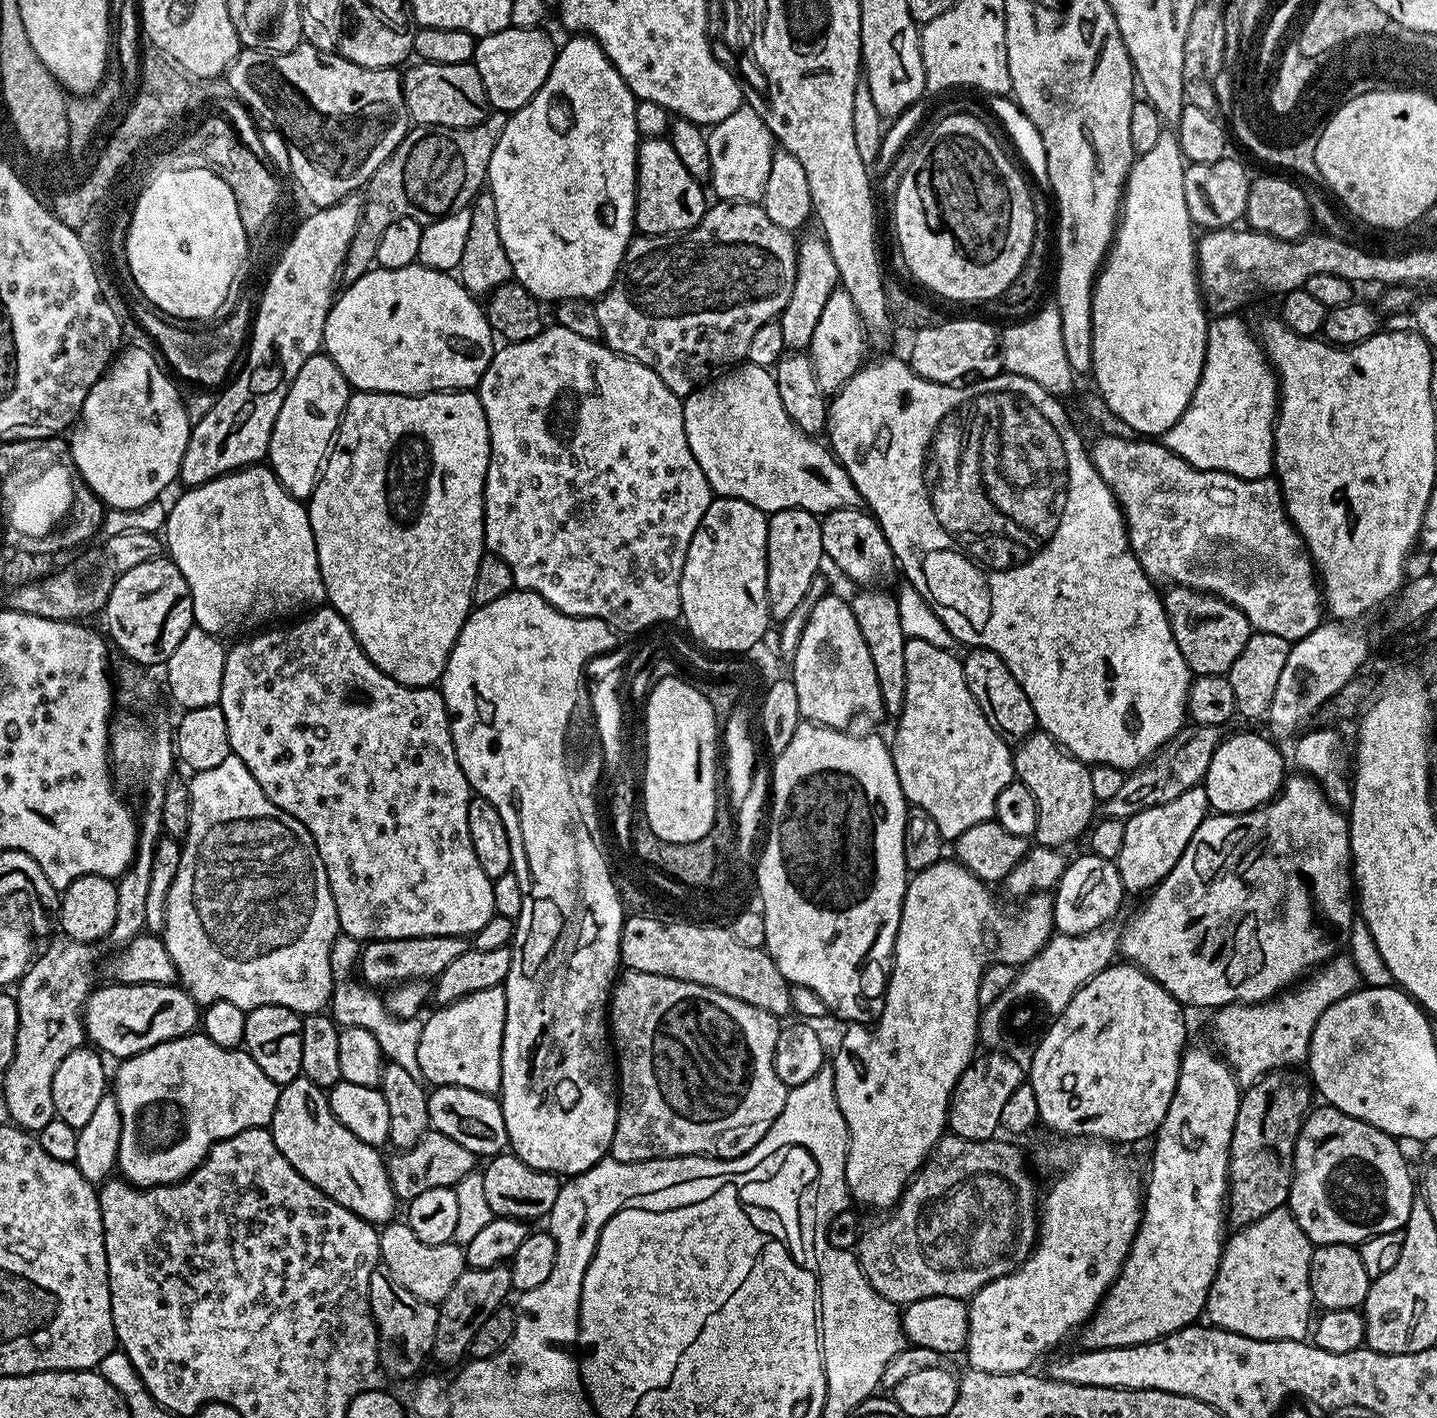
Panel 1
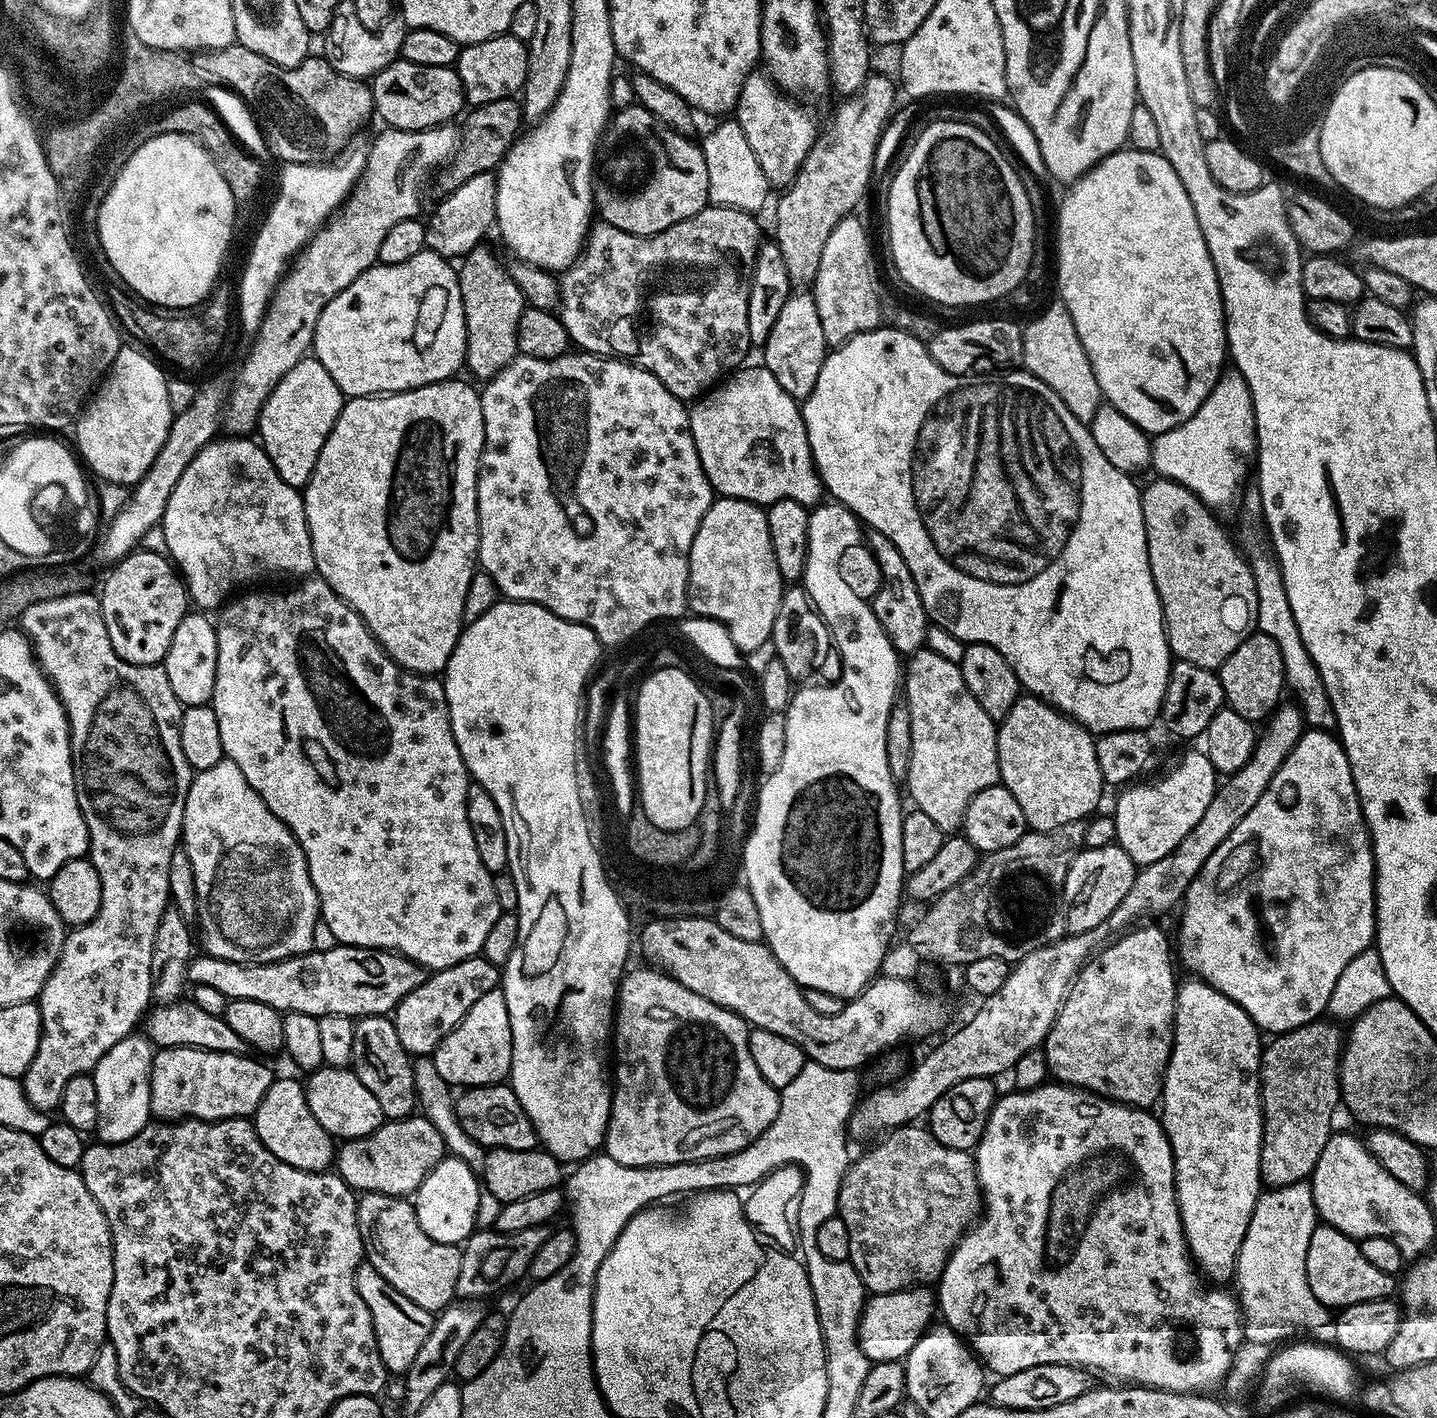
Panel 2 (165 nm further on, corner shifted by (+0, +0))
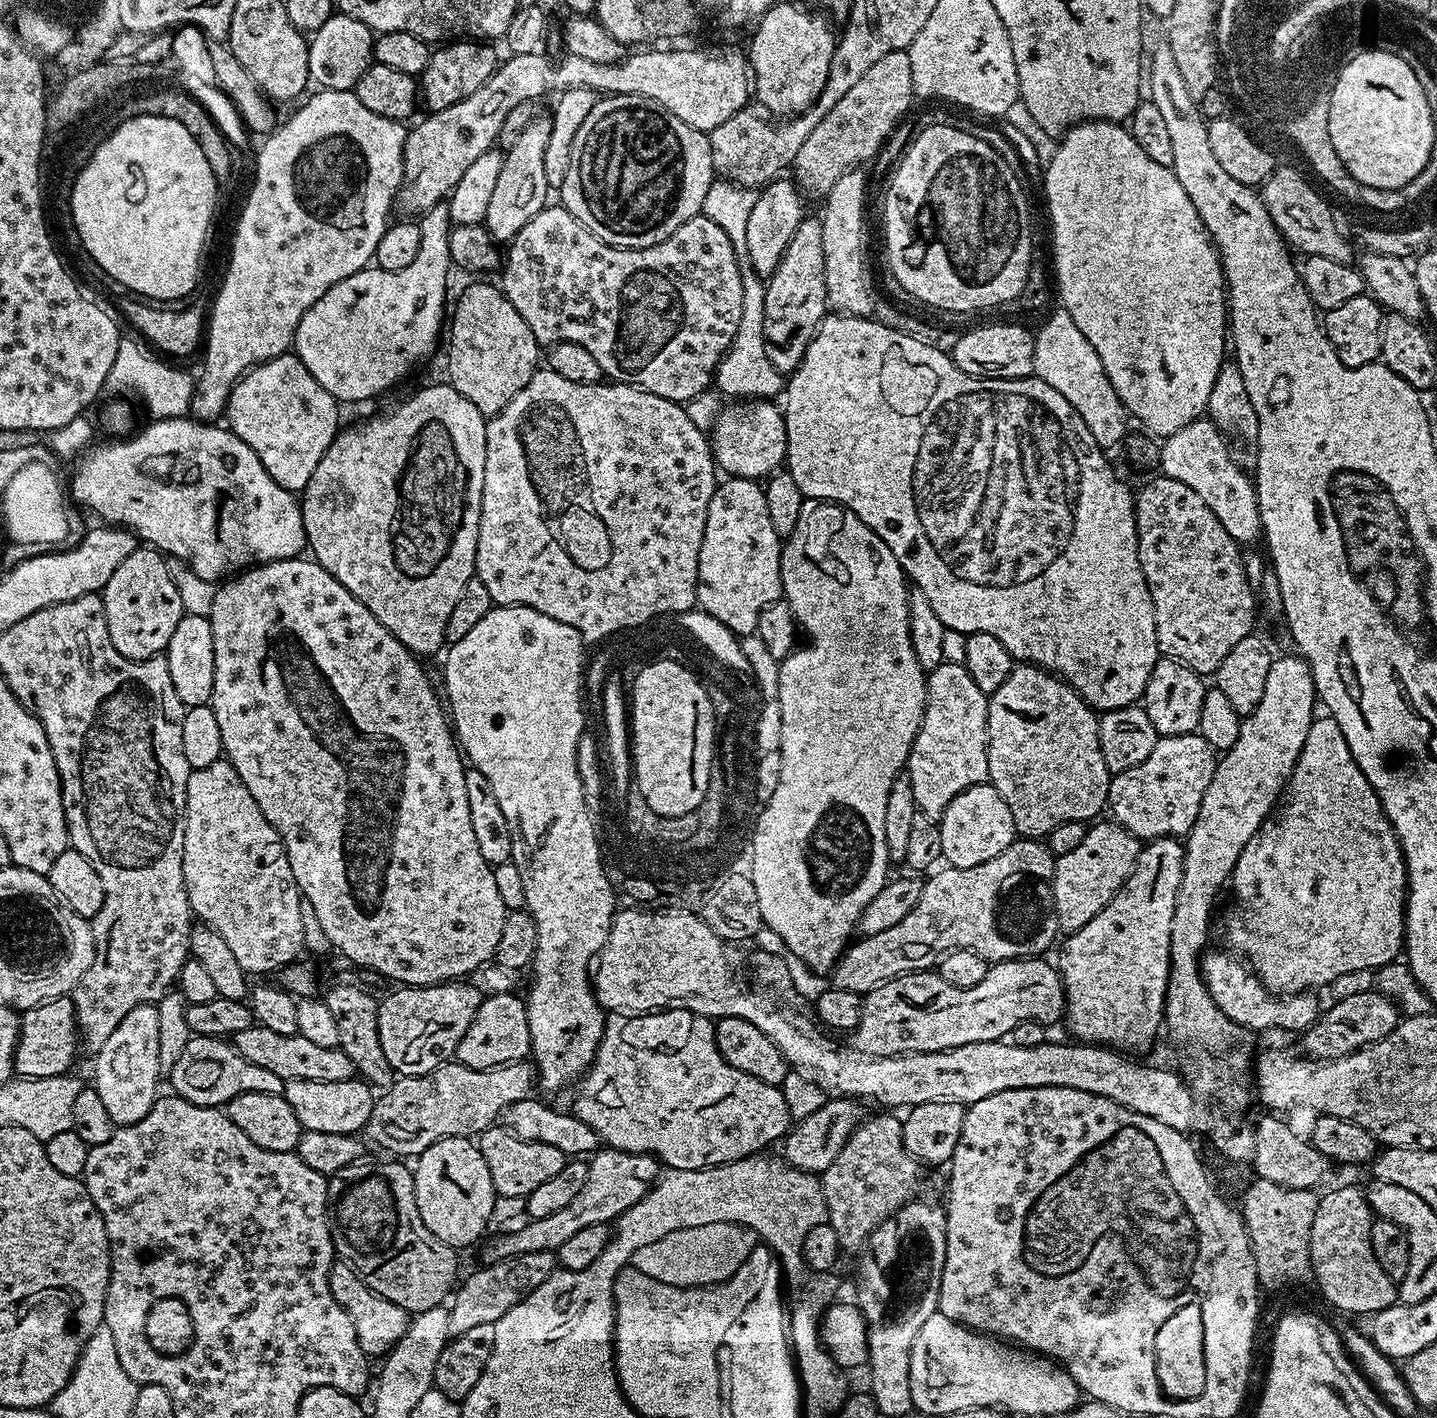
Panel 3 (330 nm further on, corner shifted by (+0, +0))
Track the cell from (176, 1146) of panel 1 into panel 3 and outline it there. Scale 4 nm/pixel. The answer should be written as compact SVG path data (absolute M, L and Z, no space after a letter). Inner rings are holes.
M193 1036L186 1050L182 1050L182 1058L174 1062L170 1080L171 1091L175 1095L207 1108L227 1105L228 1101L233 1100L238 1094L247 1092L279 1096L283 1093L286 1083L282 1078L278 1078L278 1074L270 1074L270 1070L262 1070L262 1066L246 1062L246 1058L238 1054L235 1043L215 1036Z

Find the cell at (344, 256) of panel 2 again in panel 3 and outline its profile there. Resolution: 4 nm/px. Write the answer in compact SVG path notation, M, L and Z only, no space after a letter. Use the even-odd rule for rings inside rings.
M680 48L677 52L640 52L644 50L636 50L620 61L614 62L612 65L605 63L590 62L589 59L578 58L569 54L562 55L561 60L551 60L548 54L518 54L517 56L509 55L508 61L501 63L497 67L496 73L492 75L482 86L478 86L478 90L474 90L474 94L470 94L466 98L462 98L458 102L454 102L454 106L446 106L446 110L438 110L431 114L425 115L425 120L415 129L409 131L406 142L404 143L404 180L400 184L400 189L396 192L395 207L400 208L409 217L416 218L421 214L428 212L435 204L441 203L451 193L452 188L458 182L458 178L462 178L462 174L466 174L466 170L475 160L482 154L493 151L494 145L500 139L500 131L506 122L506 114L510 114L510 110L514 110L514 106L518 106L518 102L526 102L527 100L539 101L539 96L544 96L547 92L559 94L572 87L588 87L599 94L611 94L614 96L645 96L646 98L654 98L654 102L658 102L658 106L666 106L666 110L670 110L670 114L674 114L678 118L682 118L682 122L686 122L686 126L694 126L694 130L702 133L710 133L718 126L722 126L722 122L726 122L726 118L730 118L736 112L742 111L743 108L749 107L750 104L750 69L743 51L740 52L736 48L712 48L707 52L704 48Z

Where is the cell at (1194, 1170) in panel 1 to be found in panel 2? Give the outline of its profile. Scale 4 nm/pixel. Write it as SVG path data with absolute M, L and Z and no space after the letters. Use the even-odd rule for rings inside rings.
M1199 978L1181 979L1176 985L1176 1013L1172 1023L1172 1053L1168 1059L1168 1069L1164 1075L1164 1090L1162 1105L1164 1109L1158 1112L1164 1126L1164 1132L1170 1142L1170 1150L1174 1154L1174 1182L1176 1183L1176 1201L1184 1227L1184 1237L1188 1243L1188 1255L1192 1257L1195 1267L1205 1277L1208 1276L1213 1285L1224 1286L1236 1275L1236 1259L1242 1246L1242 1238L1246 1238L1246 1230L1250 1226L1250 1218L1254 1214L1254 1206L1262 1191L1260 1179L1260 1155L1262 1154L1262 1134L1264 1133L1264 1109L1260 1102L1260 1057L1262 1055L1262 1033L1256 1023L1226 994L1214 990L1206 981Z

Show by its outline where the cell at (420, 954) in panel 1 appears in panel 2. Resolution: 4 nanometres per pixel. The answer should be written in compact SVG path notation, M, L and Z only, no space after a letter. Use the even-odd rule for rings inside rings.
M337 946L330 950L303 952L301 956L292 956L288 960L279 960L273 964L239 964L207 954L193 955L188 964L188 979L193 985L211 986L219 990L228 1000L245 1000L246 1002L266 1002L281 1014L301 1012L317 1018L326 1014L342 1014L359 1018L362 1016L382 1016L391 1013L396 1003L406 994L410 994L426 978L426 969L398 952L388 952L385 948L349 948Z

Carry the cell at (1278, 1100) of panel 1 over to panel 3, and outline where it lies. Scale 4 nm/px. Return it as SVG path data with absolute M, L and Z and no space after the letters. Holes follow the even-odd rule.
M1380 991L1352 992L1345 1000L1338 1001L1329 1012L1328 1009L1321 1011L1320 1017L1304 1029L1303 1051L1317 1061L1342 1058L1386 1038L1399 1026L1401 1019L1402 1013L1396 1003L1383 996Z

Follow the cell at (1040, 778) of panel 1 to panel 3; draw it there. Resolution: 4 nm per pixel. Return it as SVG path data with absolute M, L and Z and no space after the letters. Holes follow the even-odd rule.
M1017 663L1010 678L1006 678L1006 682L1002 682L1002 686L998 686L998 690L988 696L988 778L998 790L998 794L1002 794L1002 802L1010 806L1010 814L1014 814L1014 826L1021 837L1046 838L1054 830L1054 826L1062 826L1062 822L1092 822L1099 817L1096 815L1100 811L1105 811L1113 773L1109 772L1106 766L1106 758L1102 758L1102 746L1098 742L1099 725L1100 721L1094 709L1065 680L1053 676L1044 668L1036 667L1035 664Z

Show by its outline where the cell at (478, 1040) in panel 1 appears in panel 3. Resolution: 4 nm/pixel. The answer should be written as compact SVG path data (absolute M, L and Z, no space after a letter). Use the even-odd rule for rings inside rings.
M515 991L494 992L481 999L474 1022L470 1022L470 1030L466 1030L466 1034L462 1034L462 1042L458 1042L455 1059L459 1063L474 1070L490 1070L503 1064L513 1064L516 1060L529 1059L532 1043L528 1005L516 995Z

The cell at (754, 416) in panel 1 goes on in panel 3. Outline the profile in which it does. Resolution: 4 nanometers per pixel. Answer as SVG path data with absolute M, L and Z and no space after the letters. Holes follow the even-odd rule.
M740 400L725 405L710 429L713 460L728 476L762 480L777 471L785 461L788 435L783 411L770 400Z

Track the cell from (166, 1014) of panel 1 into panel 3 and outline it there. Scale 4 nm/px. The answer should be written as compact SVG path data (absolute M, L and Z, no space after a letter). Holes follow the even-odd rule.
M253 1026L239 1032L234 1043L238 1054L242 1054L246 1062L254 1062L254 1066L262 1066L262 1070L270 1070L270 1074L278 1074L278 1078L286 1082L346 1082L357 1075L354 1062L350 1062L350 1058L340 1047L317 1046L299 1034L277 1034L274 1030Z

